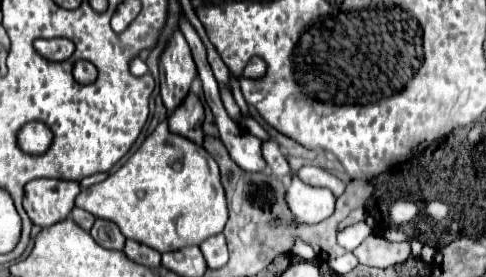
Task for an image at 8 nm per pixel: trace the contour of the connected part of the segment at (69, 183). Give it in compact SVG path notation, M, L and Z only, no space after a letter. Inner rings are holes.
M31 180L25 186L23 208L33 224L47 228L69 216L79 190L79 182L73 180Z

